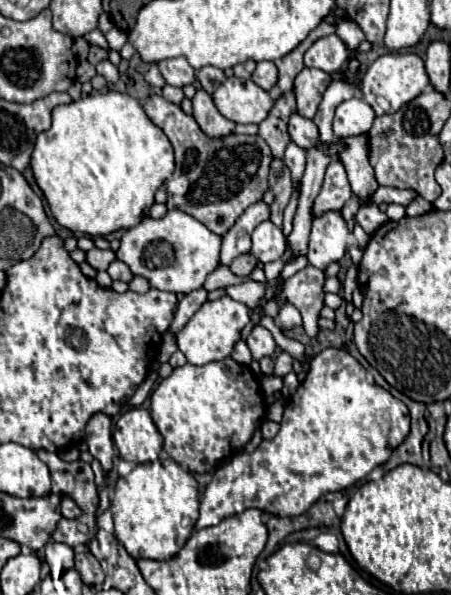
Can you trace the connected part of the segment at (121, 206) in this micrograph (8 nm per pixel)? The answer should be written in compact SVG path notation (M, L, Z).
M105 92L105 94L89 94L89 96L83 96L81 100L75 100L71 104L65 104L65 106L57 106L53 110L53 124L47 132L41 132L37 136L37 142L35 142L35 150L33 150L33 156L31 156L31 168L33 168L33 174L35 174L35 180L37 180L37 186L43 190L45 194L45 200L55 216L55 220L69 228L71 232L81 232L81 234L89 234L89 236L107 236L115 230L129 230L133 226L137 226L149 212L149 208L153 206L155 202L155 192L157 188L173 174L173 168L175 168L175 162L173 162L173 148L171 148L171 142L169 138L163 134L163 130L159 126L155 126L145 110L141 108L141 104L131 98L129 94L123 94L123 92Z

